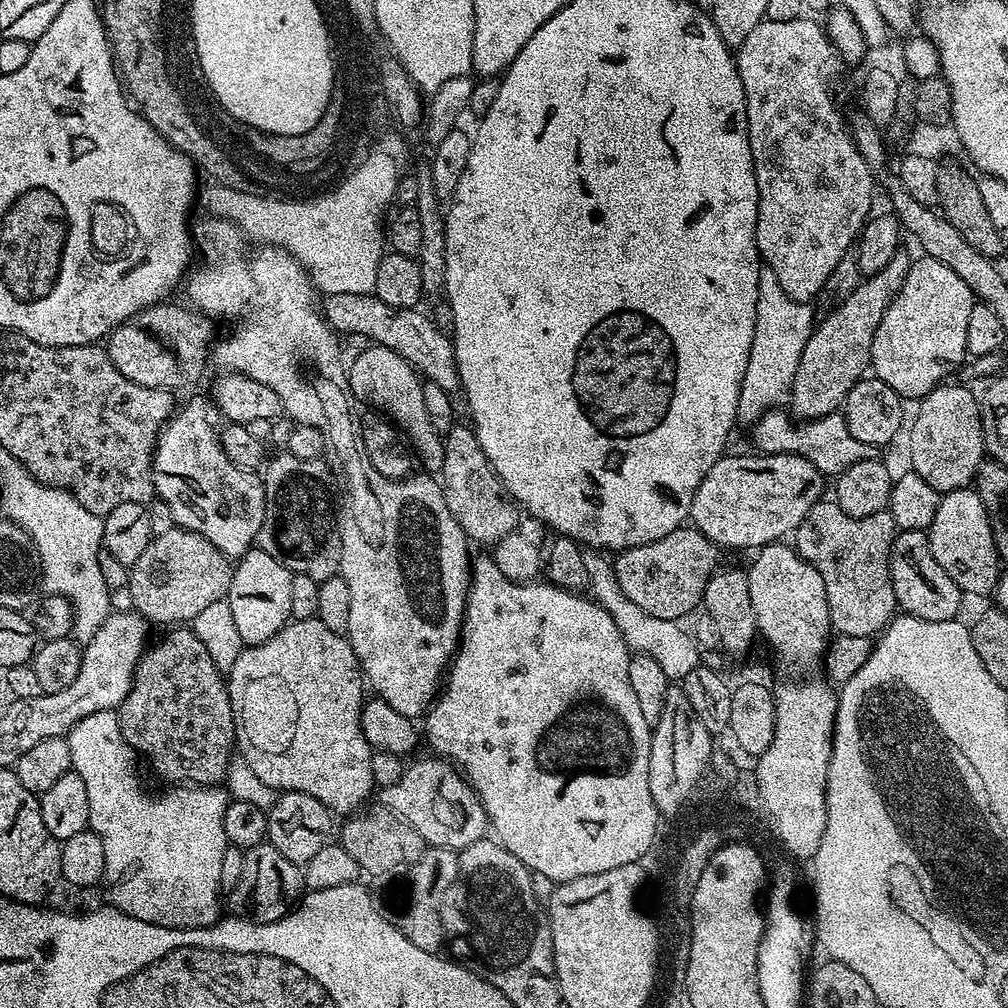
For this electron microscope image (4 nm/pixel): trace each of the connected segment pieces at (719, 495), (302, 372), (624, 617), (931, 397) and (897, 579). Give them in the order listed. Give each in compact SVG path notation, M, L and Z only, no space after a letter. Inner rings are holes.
M725 454L714 466L710 474L702 478L702 486L690 501L690 520L702 535L721 549L752 548L759 550L766 544L783 541L787 534L795 533L797 526L810 514L810 510L825 495L826 477L806 458L794 454L751 454L752 456L731 456Z
M211 214L205 215L205 217L205 220L200 220L197 224L195 221L194 224L194 248L198 253L198 260L201 260L204 265L201 268L193 267L187 277L186 288L188 284L189 300L187 300L187 303L195 311L202 312L206 316L213 318L225 316L228 320L240 320L236 324L236 329L225 340L220 338L215 341L210 353L211 363L213 365L216 363L220 370L224 372L237 372L243 376L254 378L254 382L262 382L266 386L270 386L270 390L274 390L274 394L278 394L280 407L286 413L286 416L288 412L289 418L296 420L292 422L297 425L305 424L322 434L325 447L322 459L332 469L333 473L338 474L338 492L340 488L341 494L344 495L344 501L341 504L339 501L338 504L338 527L340 530L340 570L338 574L350 590L350 626L346 633L348 641L352 643L352 649L360 663L360 670L364 674L367 687L371 691L373 688L376 691L373 693L379 699L390 702L390 706L394 706L394 710L398 710L398 714L409 718L423 717L432 701L436 699L438 689L441 687L452 663L452 657L456 655L456 649L460 646L460 637L464 627L464 606L468 603L468 585L470 583L470 555L468 556L470 541L464 535L462 526L451 516L450 509L446 506L446 498L443 497L439 479L428 474L419 474L420 476L412 474L402 480L391 480L382 474L378 474L378 470L374 470L374 462L370 462L370 458L366 454L366 446L362 442L361 421L358 416L356 420L355 414L352 413L354 397L348 390L348 374L345 361L340 361L340 344L336 341L339 340L337 333L333 332L332 327L325 322L321 309L318 307L317 289L314 287L308 273L304 271L303 266L282 248L250 246L244 233L231 220L222 220Z
M583 549L582 559L588 573L589 595L600 604L614 619L614 624L622 634L628 648L636 654L650 656L658 662L670 682L683 681L690 670L699 667L698 648L691 636L682 628L681 623L675 620L654 618L641 610L622 591L618 583L615 565L611 559L597 549Z
M963 383L940 384L919 401L912 433L908 436L908 452L912 455L911 471L917 472L938 493L969 487L986 459L984 431L980 417L980 400Z
M897 531L896 540L892 543L891 558L892 585L896 595L896 607L903 615L922 618L926 622L946 622L947 620L955 620L961 615L959 613L960 600L962 601L960 588L954 586L953 580L950 579L950 574L946 574L946 570L942 570L942 566L938 566L938 558L934 558L934 554L928 545L927 531Z

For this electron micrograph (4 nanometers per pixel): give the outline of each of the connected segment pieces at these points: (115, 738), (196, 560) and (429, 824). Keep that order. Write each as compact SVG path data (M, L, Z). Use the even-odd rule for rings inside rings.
M115 711L90 714L68 731L72 771L82 778L90 798L88 828L102 838L102 851L106 854L103 887L108 887L107 903L130 918L142 918L154 926L167 928L205 928L221 919L220 875L222 854L230 847L222 818L230 799L220 786L172 786L169 792L151 796L144 792L136 777L137 753L126 742L120 729L120 717Z
M177 526L172 528L169 533L153 537L151 543L146 546L146 550L142 552L141 557L129 569L130 578L126 580L126 586L130 590L132 608L153 625L176 626L189 623L198 616L199 611L203 611L204 607L225 599L228 594L232 581L231 561L205 536L198 534L191 528L184 528Z
M444 758L420 760L412 764L393 784L381 787L379 803L402 818L433 848L462 850L485 839L489 831L484 804L455 763Z

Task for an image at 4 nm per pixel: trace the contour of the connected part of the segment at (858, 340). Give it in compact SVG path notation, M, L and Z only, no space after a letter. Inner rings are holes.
M896 252L894 258L890 258L890 262L886 262L882 270L878 270L878 274L863 277L857 289L813 327L810 338L802 350L802 358L798 358L798 370L794 374L794 386L790 397L790 412L797 421L807 422L839 413L851 388L866 376L872 362L872 347L878 322L882 322L882 314L886 314L890 302L894 302L898 290L902 290L902 282L906 282L906 274L912 265L913 257L907 256L906 252Z

